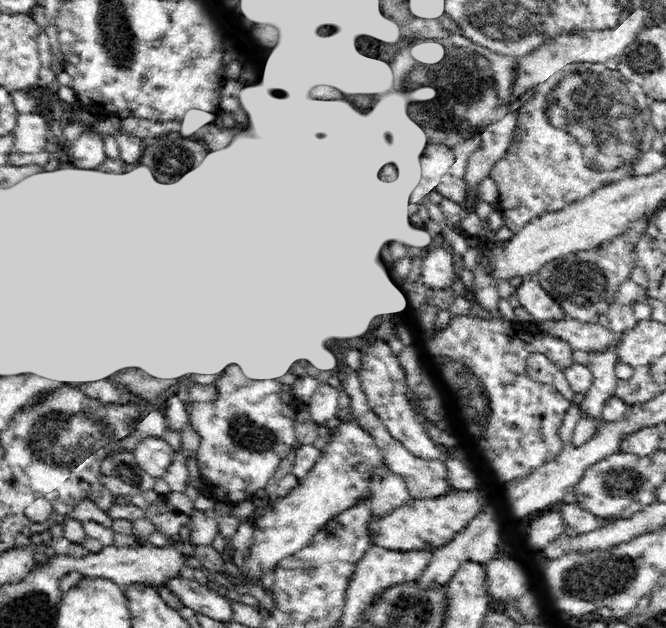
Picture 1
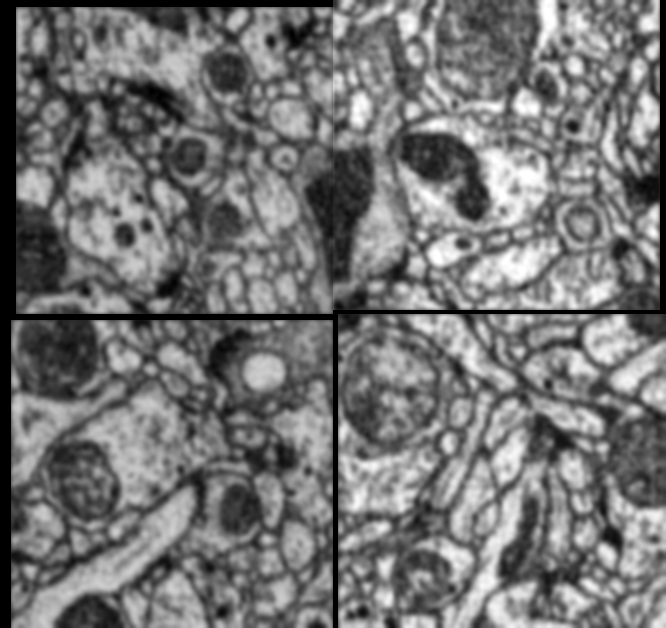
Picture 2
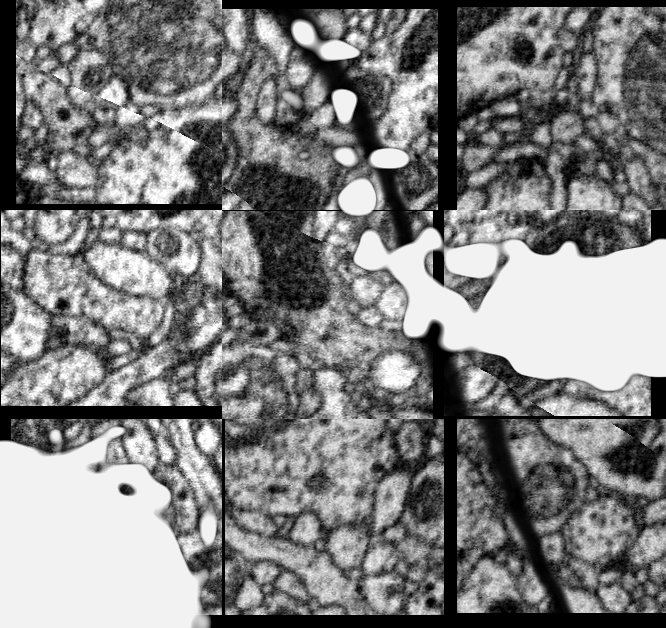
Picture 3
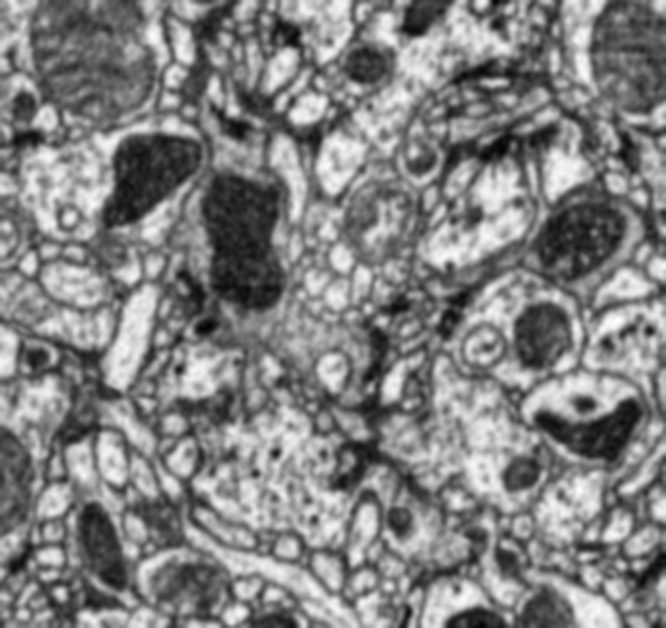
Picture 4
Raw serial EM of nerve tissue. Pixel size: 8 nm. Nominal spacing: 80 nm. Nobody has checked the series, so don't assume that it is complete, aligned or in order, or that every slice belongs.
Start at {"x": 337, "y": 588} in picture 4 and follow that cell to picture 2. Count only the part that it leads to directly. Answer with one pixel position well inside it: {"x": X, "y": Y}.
{"x": 297, "y": 546}

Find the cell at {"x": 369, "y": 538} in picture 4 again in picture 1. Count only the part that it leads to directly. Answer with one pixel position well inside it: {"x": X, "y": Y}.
{"x": 531, "y": 294}

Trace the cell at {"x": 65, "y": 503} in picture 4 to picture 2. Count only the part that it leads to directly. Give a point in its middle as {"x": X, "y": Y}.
{"x": 571, "y": 465}

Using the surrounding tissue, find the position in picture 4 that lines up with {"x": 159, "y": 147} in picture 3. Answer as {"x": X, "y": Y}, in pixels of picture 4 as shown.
{"x": 77, "y": 154}

